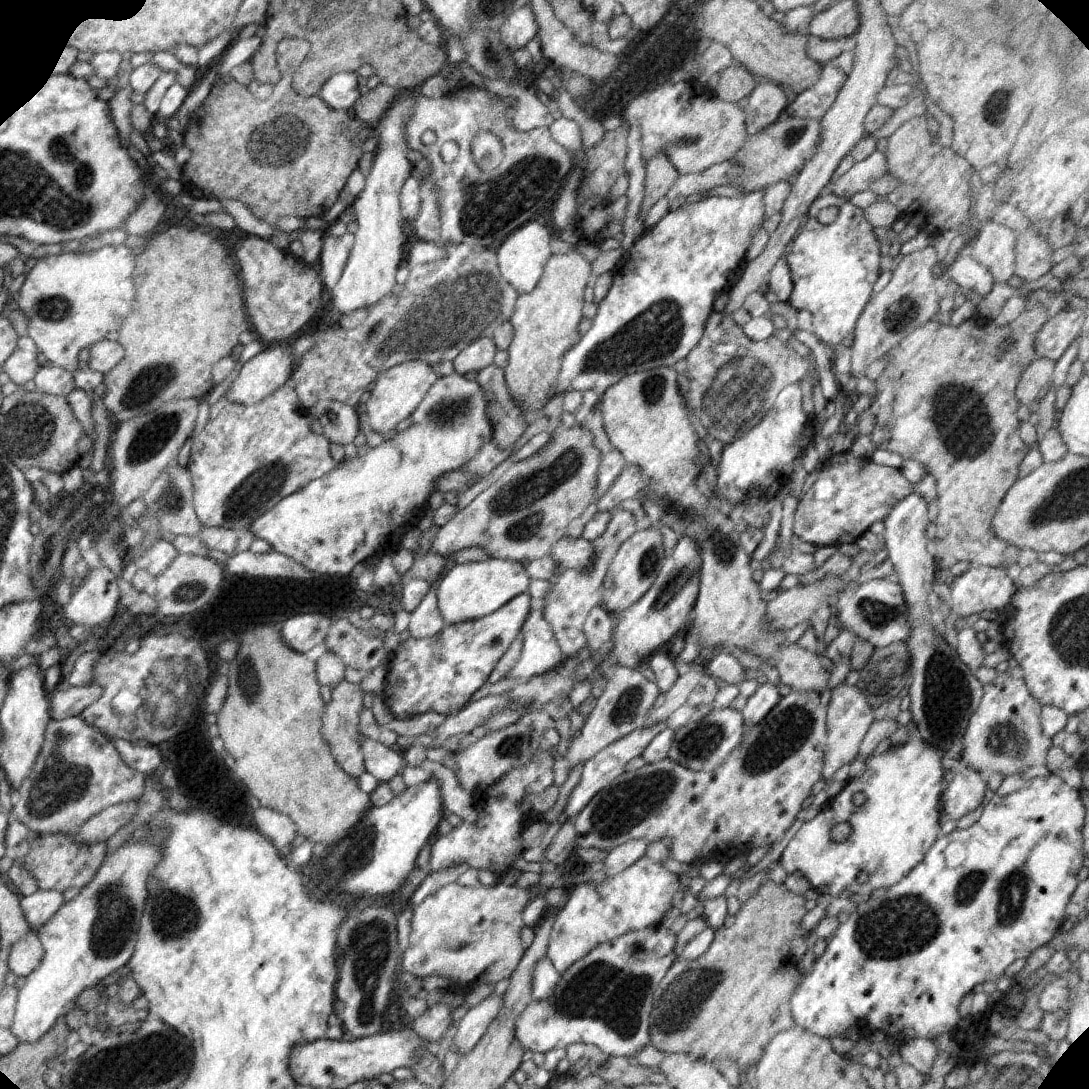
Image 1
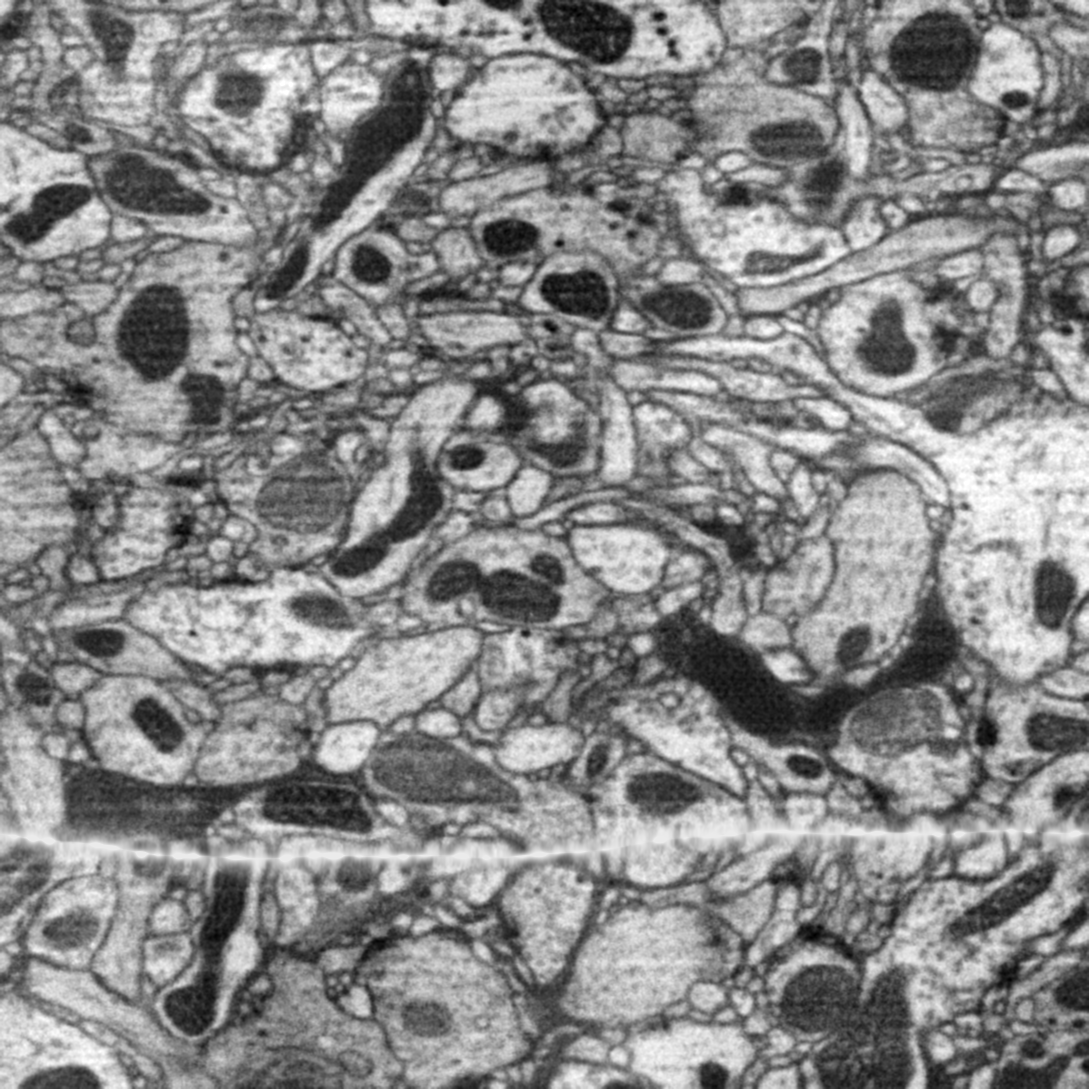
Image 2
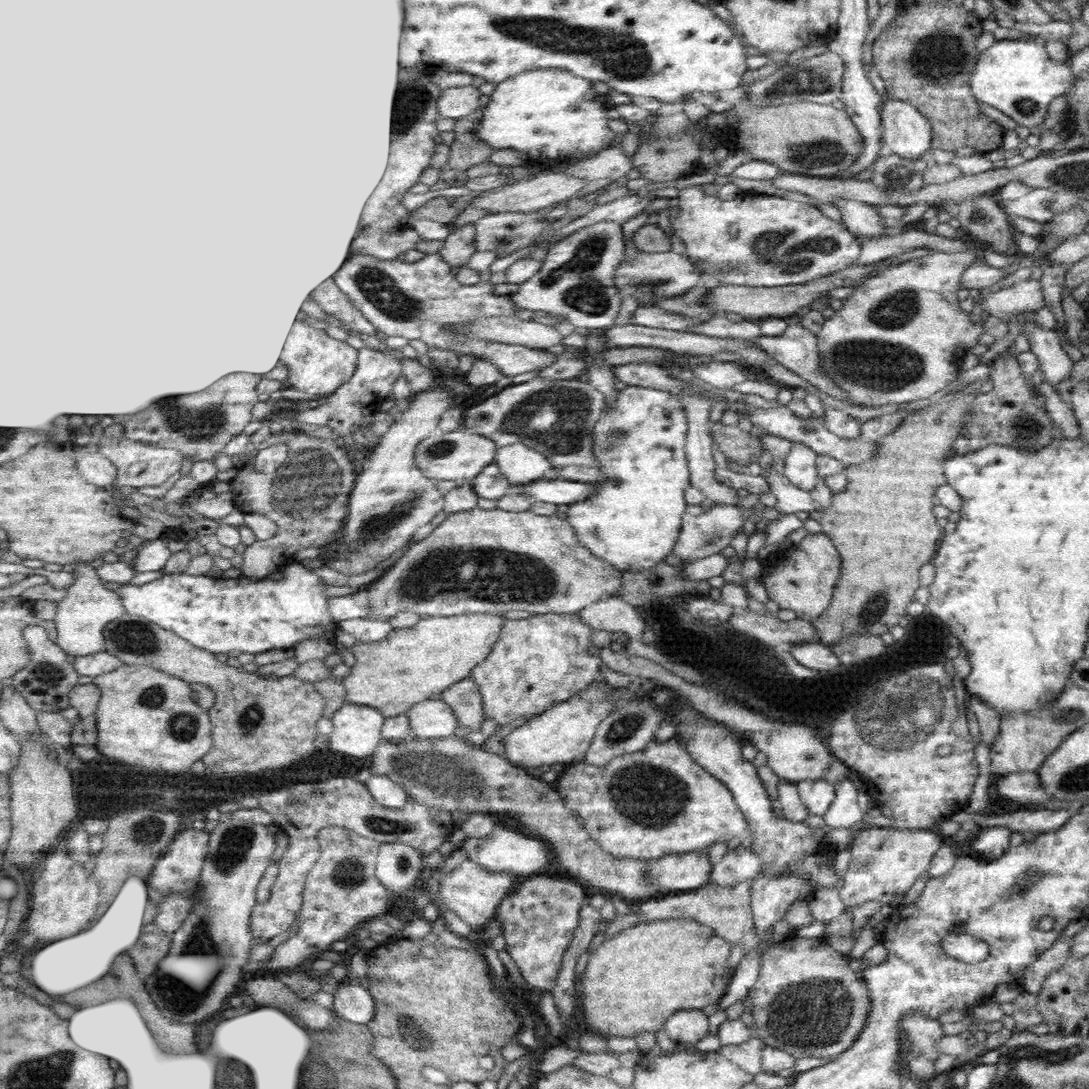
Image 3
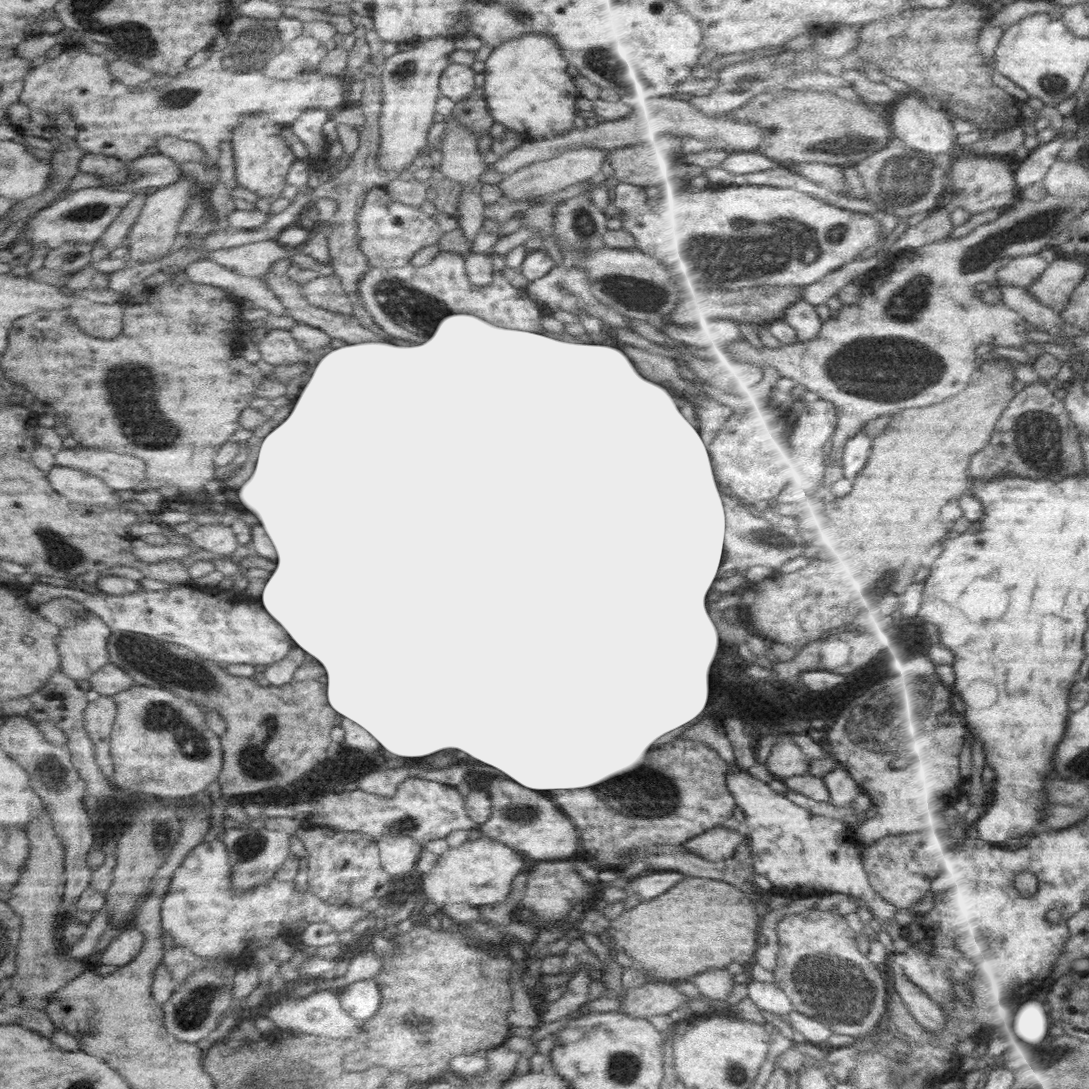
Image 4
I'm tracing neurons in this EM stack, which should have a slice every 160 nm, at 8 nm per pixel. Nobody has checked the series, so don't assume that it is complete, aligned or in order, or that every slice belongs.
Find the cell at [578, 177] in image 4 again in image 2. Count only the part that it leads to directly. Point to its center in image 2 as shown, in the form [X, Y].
[464, 198]

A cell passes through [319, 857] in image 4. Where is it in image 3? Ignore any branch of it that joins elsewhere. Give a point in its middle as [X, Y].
[344, 888]

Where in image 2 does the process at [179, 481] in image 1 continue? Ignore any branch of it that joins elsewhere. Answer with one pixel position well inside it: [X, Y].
[761, 806]

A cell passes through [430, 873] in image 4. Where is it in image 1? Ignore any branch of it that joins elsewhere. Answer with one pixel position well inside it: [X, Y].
[332, 255]

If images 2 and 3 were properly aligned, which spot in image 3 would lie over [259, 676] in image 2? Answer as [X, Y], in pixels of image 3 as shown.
[265, 667]

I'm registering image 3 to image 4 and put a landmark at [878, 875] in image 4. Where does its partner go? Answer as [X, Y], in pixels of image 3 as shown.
[868, 879]

